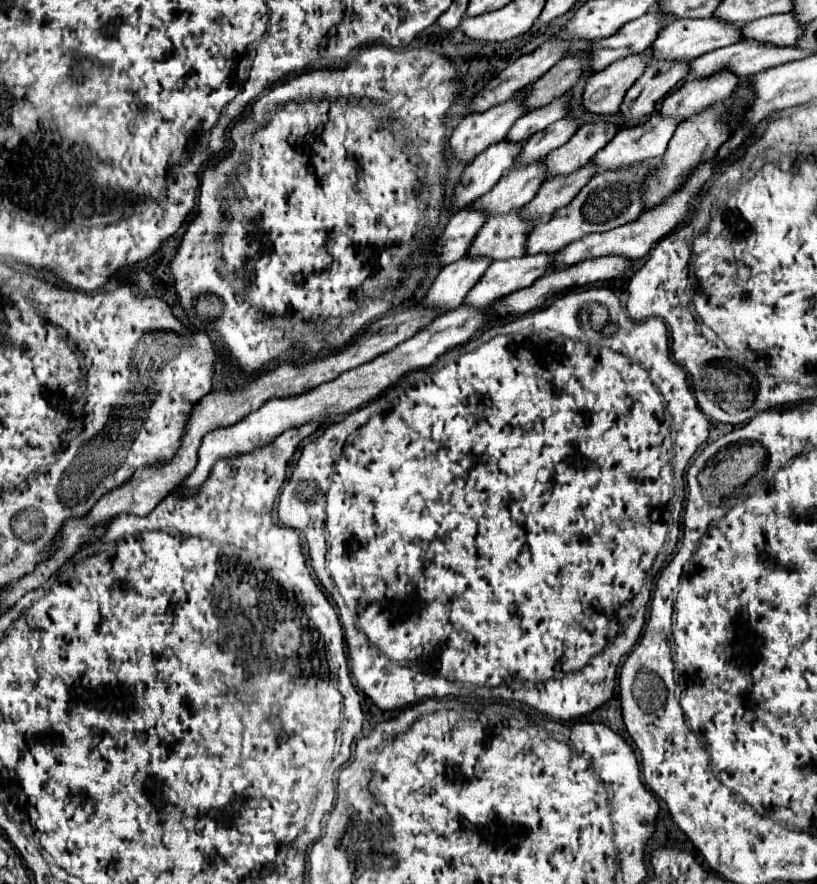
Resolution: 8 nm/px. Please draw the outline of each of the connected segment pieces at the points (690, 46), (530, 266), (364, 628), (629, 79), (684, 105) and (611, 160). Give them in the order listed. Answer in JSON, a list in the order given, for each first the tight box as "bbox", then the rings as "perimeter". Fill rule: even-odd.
[{"bbox":[654,17,742,59],"perimeter":[[[706,17],[706,19],[674,19],[674,23],[668,23],[658,39],[654,41],[654,57],[656,59],[696,59],[708,51],[716,51],[720,47],[728,47],[732,43],[742,41],[740,35],[742,27],[736,23],[718,23],[718,19]]]},{"bbox":[466,255,554,307],"perimeter":[[[526,255],[520,259],[514,257],[506,261],[494,261],[482,275],[482,281],[478,281],[470,289],[470,293],[466,295],[466,303],[486,307],[500,297],[530,287],[536,279],[552,269],[552,261],[554,255]]]},{"bbox":[278,287,710,721],"perimeter":[[[590,287],[590,289],[566,293],[558,301],[554,301],[552,305],[536,310],[533,313],[518,316],[510,323],[500,323],[498,327],[507,327],[508,329],[504,329],[504,333],[500,333],[500,335],[494,333],[494,337],[488,339],[488,343],[482,343],[482,335],[480,335],[480,337],[468,341],[466,345],[462,345],[454,357],[444,355],[434,365],[430,365],[426,369],[410,371],[396,385],[388,387],[378,399],[374,399],[366,407],[356,409],[354,413],[350,411],[338,423],[330,423],[314,441],[304,445],[302,457],[296,463],[296,469],[294,469],[292,477],[290,477],[288,485],[284,487],[284,491],[280,495],[280,501],[278,501],[278,521],[284,527],[298,529],[306,537],[316,577],[320,579],[322,587],[326,587],[326,591],[331,595],[331,599],[339,613],[340,623],[344,627],[344,639],[346,639],[346,649],[348,649],[348,659],[350,659],[352,675],[354,675],[358,687],[366,693],[366,697],[370,697],[374,701],[374,705],[378,705],[382,711],[404,709],[406,705],[414,705],[414,703],[418,703],[422,699],[428,699],[428,697],[446,697],[446,695],[468,697],[470,695],[470,697],[484,697],[484,699],[502,697],[502,699],[510,699],[510,701],[520,701],[520,703],[532,705],[534,709],[538,709],[538,711],[542,711],[542,713],[546,713],[546,715],[550,715],[554,719],[574,721],[574,719],[580,719],[580,717],[592,713],[596,707],[600,707],[602,703],[606,703],[612,697],[614,685],[616,685],[616,669],[618,669],[622,657],[628,651],[632,651],[634,643],[638,641],[638,637],[642,633],[644,615],[646,615],[646,601],[648,599],[646,597],[636,597],[636,595],[640,593],[644,577],[650,571],[650,567],[652,567],[652,563],[654,563],[662,543],[666,541],[668,527],[670,527],[672,515],[674,515],[672,509],[676,511],[676,515],[682,511],[680,503],[682,503],[684,495],[684,473],[686,473],[686,467],[688,467],[692,455],[696,453],[696,449],[708,439],[710,423],[704,417],[704,413],[700,411],[700,407],[698,407],[698,403],[696,403],[696,399],[694,399],[694,395],[692,395],[692,391],[688,387],[686,373],[676,363],[670,361],[670,355],[668,355],[668,331],[666,331],[666,325],[662,323],[662,319],[646,319],[642,323],[638,323],[638,321],[634,323],[622,311],[618,297],[610,289],[606,289],[606,287]],[[666,409],[670,413],[670,431],[666,431]],[[666,435],[670,435],[670,471],[666,471]]]},{"bbox":[584,49,652,115],"perimeter":[[[646,49],[640,55],[628,55],[626,59],[618,59],[610,67],[592,75],[586,83],[586,87],[584,87],[584,107],[590,113],[604,113],[604,115],[616,113],[618,107],[622,105],[622,95],[626,95],[628,87],[632,87],[632,83],[636,83],[642,77],[642,71],[646,71],[650,61],[652,61],[650,59],[650,49]]]},{"bbox":[662,71,740,119],"perimeter":[[[718,71],[718,75],[710,75],[710,79],[686,81],[680,89],[664,99],[662,113],[688,119],[708,109],[716,101],[726,99],[734,91],[738,81],[740,79],[732,75],[732,71]]]},{"bbox":[594,111,678,171],"perimeter":[[[654,111],[646,121],[638,123],[638,127],[624,127],[622,131],[618,131],[618,135],[602,149],[596,153],[594,161],[600,167],[600,171],[608,171],[608,169],[618,169],[636,161],[644,161],[644,159],[654,159],[664,155],[672,135],[674,135],[674,127],[678,125],[678,119],[662,119],[662,115],[658,115],[658,111]]]}]

